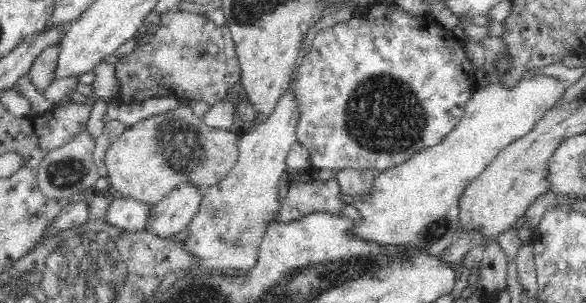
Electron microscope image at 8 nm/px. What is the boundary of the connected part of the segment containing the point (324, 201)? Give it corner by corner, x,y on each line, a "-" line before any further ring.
330,178
325,183
308,180
294,184
270,222
288,224
318,212
339,214
345,207
339,199
340,190
336,178

